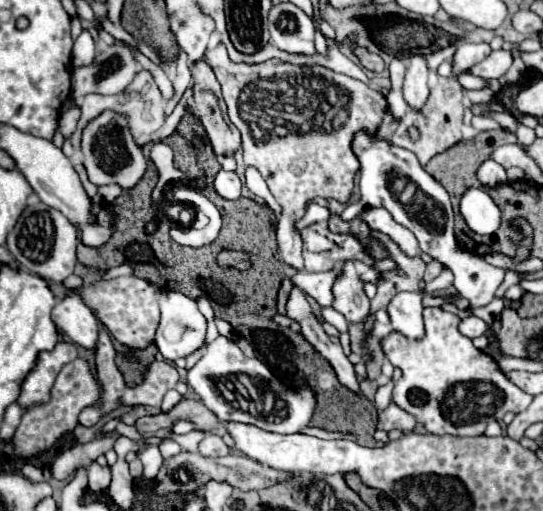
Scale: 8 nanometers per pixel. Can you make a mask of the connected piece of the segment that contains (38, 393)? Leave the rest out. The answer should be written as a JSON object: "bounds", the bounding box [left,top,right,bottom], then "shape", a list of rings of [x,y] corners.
{"bounds":[16,342,78,410],"shape":[[[58,342],[54,350],[40,352],[34,368],[28,372],[28,376],[20,386],[20,396],[16,402],[24,410],[36,404],[46,404],[50,400],[50,390],[60,368],[66,362],[72,362],[76,356],[78,356],[78,350],[70,342]]]}

